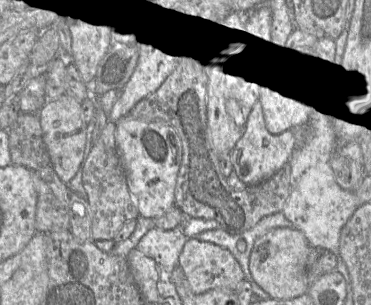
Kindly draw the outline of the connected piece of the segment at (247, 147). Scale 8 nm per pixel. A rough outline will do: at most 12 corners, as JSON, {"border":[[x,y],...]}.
{"border":[[262,104],[248,116],[230,152],[248,186],[288,164],[296,146],[292,129],[269,132]]}

